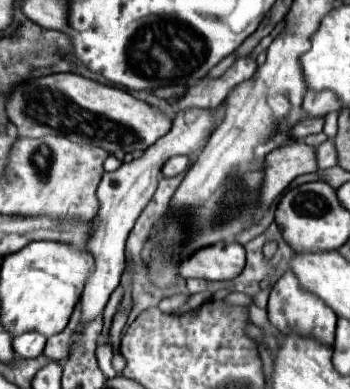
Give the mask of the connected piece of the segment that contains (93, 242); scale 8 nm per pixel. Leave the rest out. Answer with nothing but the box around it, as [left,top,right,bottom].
[70,109,214,351]

